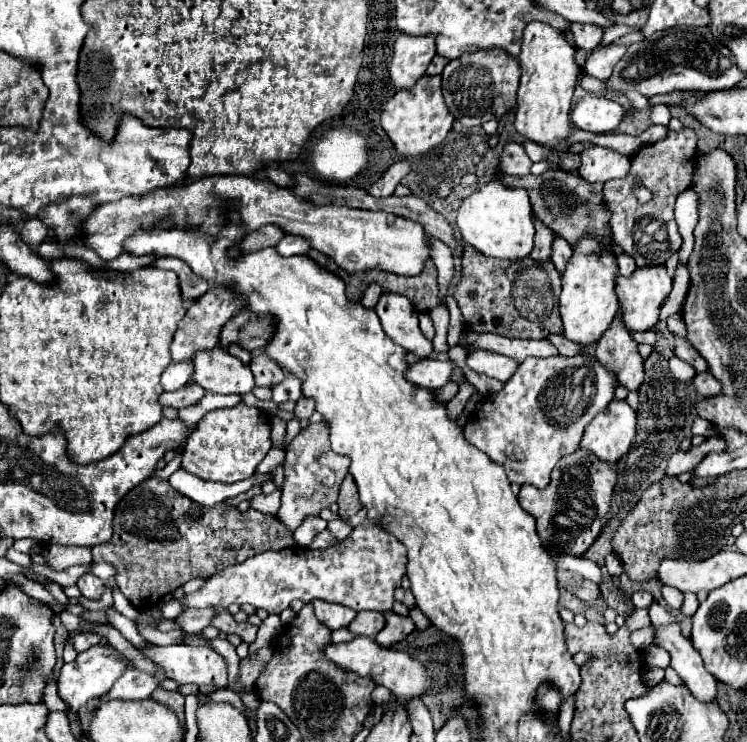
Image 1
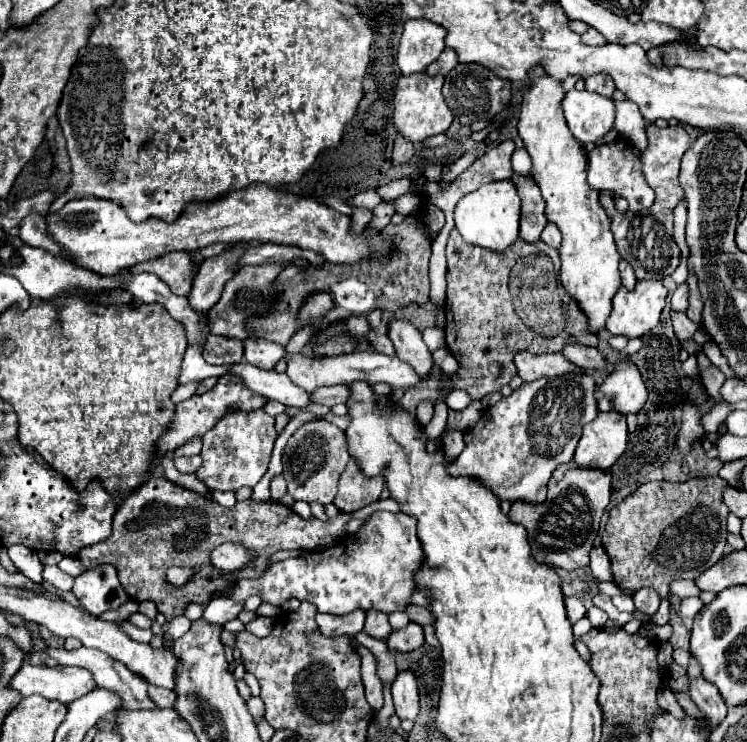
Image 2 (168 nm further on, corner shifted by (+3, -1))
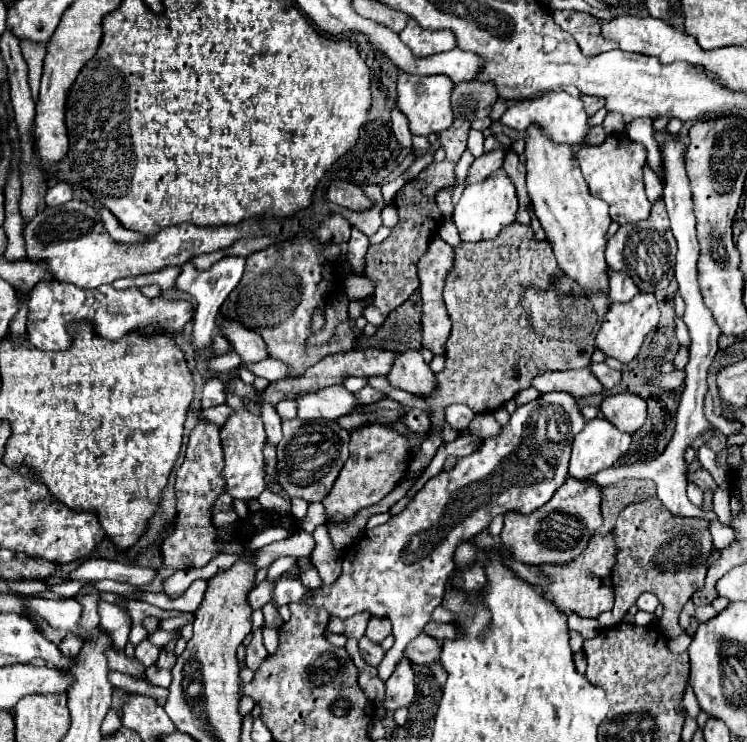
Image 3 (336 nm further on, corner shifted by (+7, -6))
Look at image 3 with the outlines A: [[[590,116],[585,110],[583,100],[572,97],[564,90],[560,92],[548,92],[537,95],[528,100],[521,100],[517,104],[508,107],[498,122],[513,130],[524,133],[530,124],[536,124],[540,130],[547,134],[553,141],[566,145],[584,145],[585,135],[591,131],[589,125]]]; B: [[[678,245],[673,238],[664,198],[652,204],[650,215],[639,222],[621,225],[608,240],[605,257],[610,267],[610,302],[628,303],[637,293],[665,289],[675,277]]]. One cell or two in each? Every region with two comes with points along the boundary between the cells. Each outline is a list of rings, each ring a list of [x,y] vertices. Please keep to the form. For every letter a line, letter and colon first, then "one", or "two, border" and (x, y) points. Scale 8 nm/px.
A: one
B: two, border (610, 270), (618, 270), (626, 274), (640, 291)

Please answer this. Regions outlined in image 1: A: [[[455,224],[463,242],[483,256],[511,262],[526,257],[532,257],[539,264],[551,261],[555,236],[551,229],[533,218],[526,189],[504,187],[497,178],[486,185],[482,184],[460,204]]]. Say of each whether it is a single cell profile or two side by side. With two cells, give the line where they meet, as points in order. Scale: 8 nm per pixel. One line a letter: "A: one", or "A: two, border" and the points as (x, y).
A: two, border (535, 220), (533, 222), (534, 243), (529, 256)

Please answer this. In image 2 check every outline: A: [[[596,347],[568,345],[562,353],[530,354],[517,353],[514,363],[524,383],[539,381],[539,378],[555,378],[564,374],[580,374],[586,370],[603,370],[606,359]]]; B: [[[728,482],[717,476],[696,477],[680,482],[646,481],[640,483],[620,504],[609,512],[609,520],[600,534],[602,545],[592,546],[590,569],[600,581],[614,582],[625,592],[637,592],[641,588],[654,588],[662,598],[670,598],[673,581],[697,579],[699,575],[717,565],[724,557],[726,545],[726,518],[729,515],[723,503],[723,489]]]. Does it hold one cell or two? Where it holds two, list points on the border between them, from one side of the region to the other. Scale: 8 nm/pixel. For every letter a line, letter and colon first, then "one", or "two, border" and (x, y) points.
A: two, border (562, 352), (573, 361), (584, 371)
B: two, border (602, 545), (609, 558), (612, 581)

